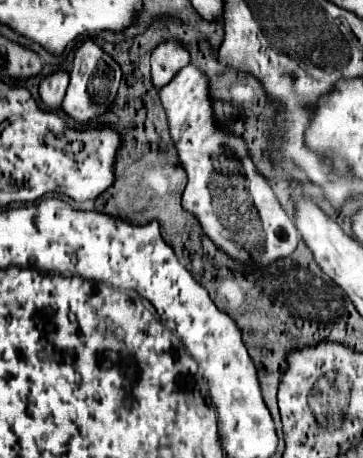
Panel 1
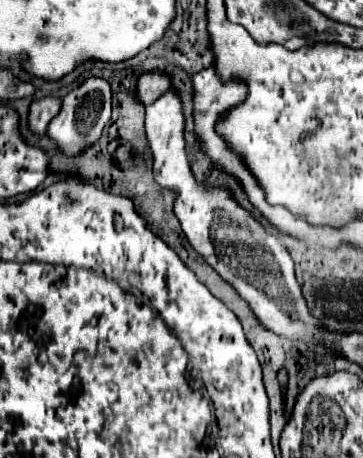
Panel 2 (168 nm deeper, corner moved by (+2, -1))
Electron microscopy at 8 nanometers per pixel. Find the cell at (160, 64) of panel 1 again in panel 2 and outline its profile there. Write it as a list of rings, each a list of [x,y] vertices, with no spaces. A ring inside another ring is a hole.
[[[146,72],[136,82],[136,100],[144,106],[156,102],[170,88],[170,78],[160,72]]]

